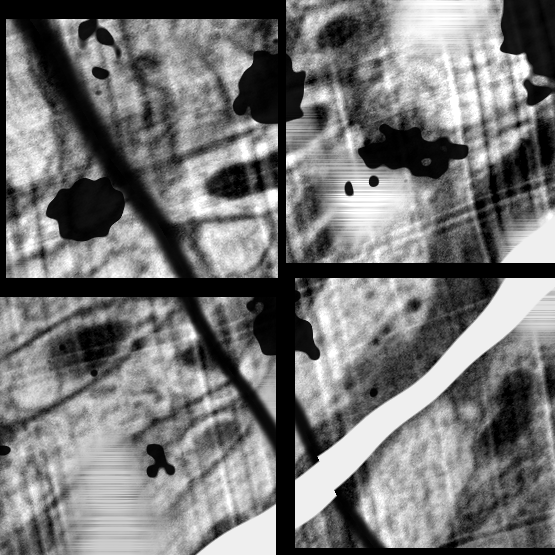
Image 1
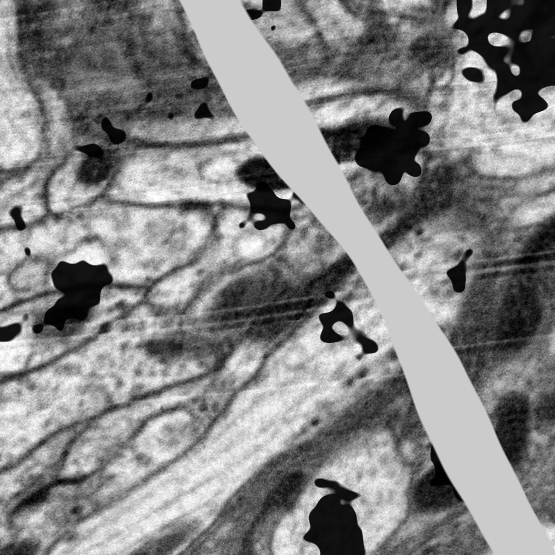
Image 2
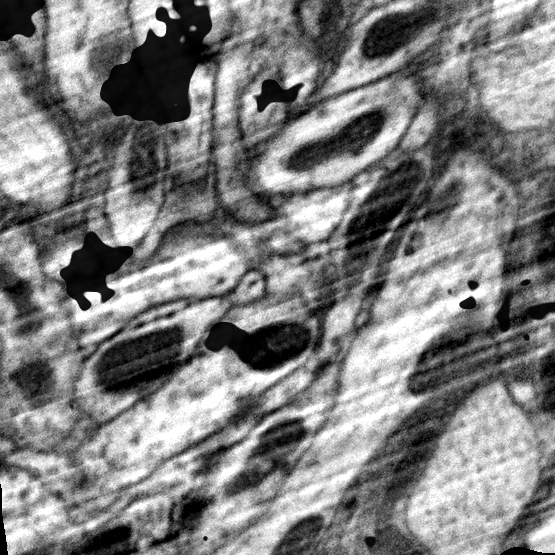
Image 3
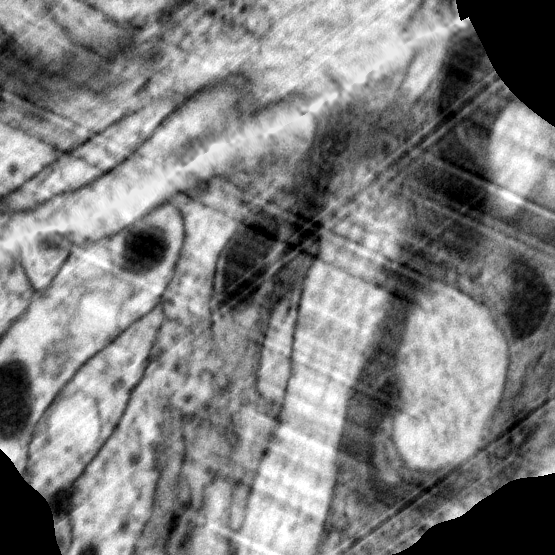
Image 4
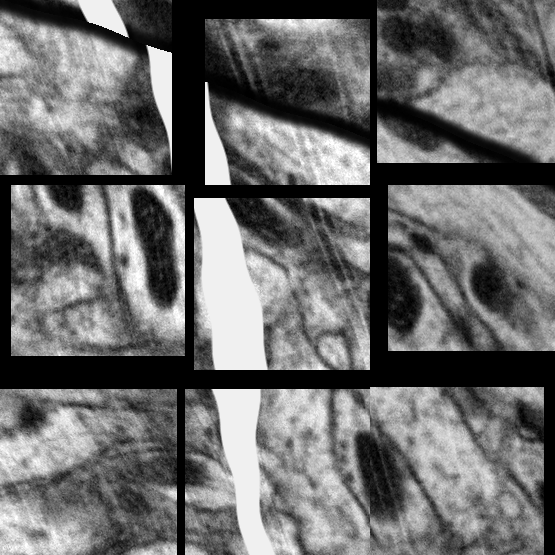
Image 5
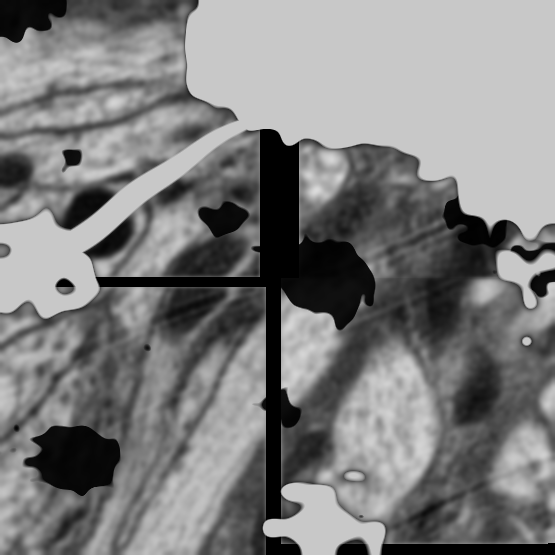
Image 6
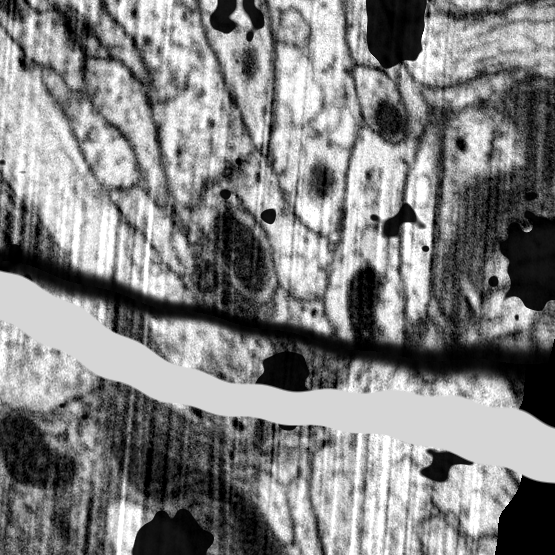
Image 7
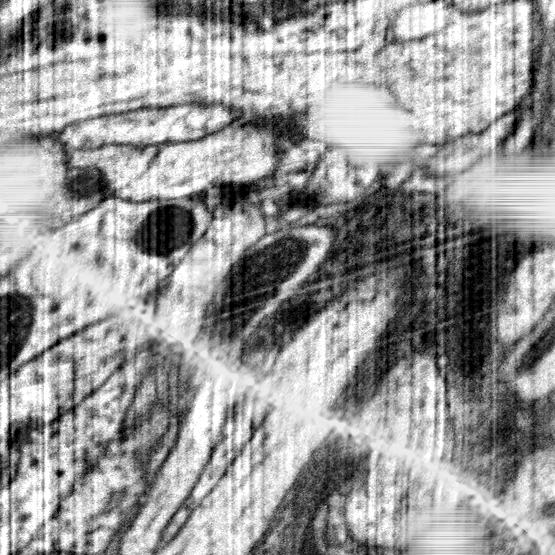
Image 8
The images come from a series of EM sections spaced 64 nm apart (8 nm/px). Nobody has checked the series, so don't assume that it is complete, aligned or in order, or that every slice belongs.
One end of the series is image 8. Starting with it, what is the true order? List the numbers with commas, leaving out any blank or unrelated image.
8, 6, 4, 7, 2, 1, 5, 3

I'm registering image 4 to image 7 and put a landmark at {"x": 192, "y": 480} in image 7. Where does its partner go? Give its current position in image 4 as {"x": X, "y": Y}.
{"x": 452, "y": 152}

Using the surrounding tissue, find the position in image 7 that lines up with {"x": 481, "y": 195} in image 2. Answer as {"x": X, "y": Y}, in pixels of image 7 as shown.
{"x": 294, "y": 454}

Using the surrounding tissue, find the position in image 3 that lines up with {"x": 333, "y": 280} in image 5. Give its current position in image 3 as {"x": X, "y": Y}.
{"x": 316, "y": 289}

